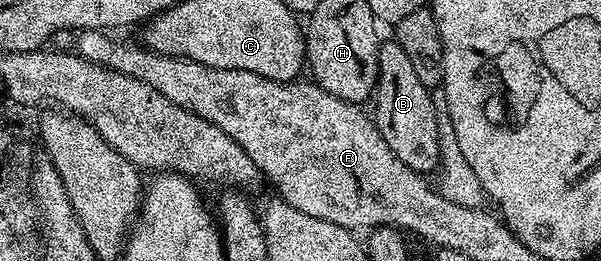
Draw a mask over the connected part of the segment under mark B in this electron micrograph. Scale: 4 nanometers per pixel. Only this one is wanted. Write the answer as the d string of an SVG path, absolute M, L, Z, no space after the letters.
M383 39L378 45L378 86L372 97L372 119L384 142L388 142L392 154L396 154L396 158L400 158L400 162L404 162L404 166L408 166L413 172L423 174L430 174L430 171L433 173L439 167L436 111L430 95L431 89L427 81L419 78L416 66L412 66L412 58L408 58L404 46L400 46L397 39Z

